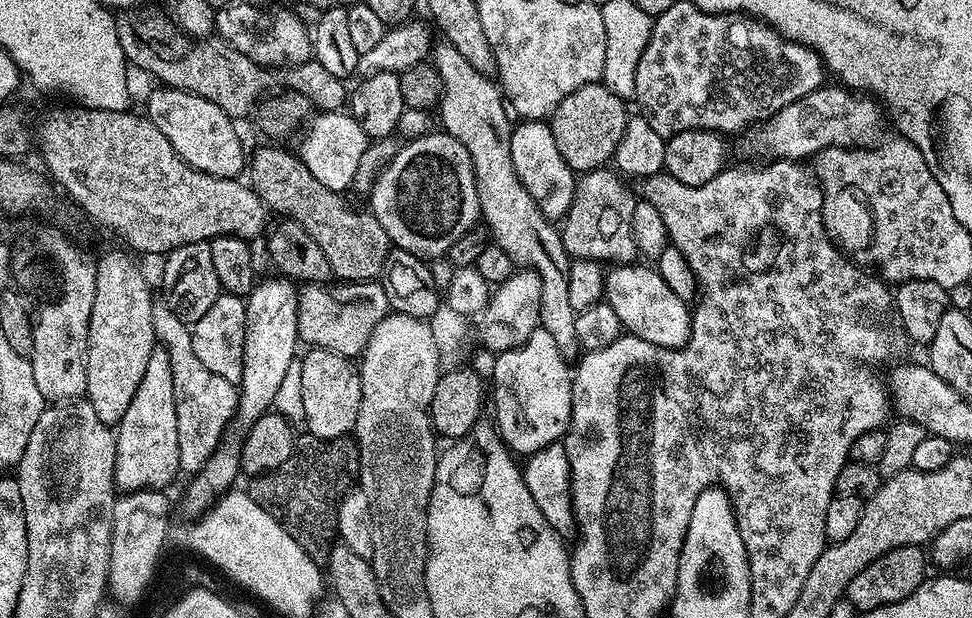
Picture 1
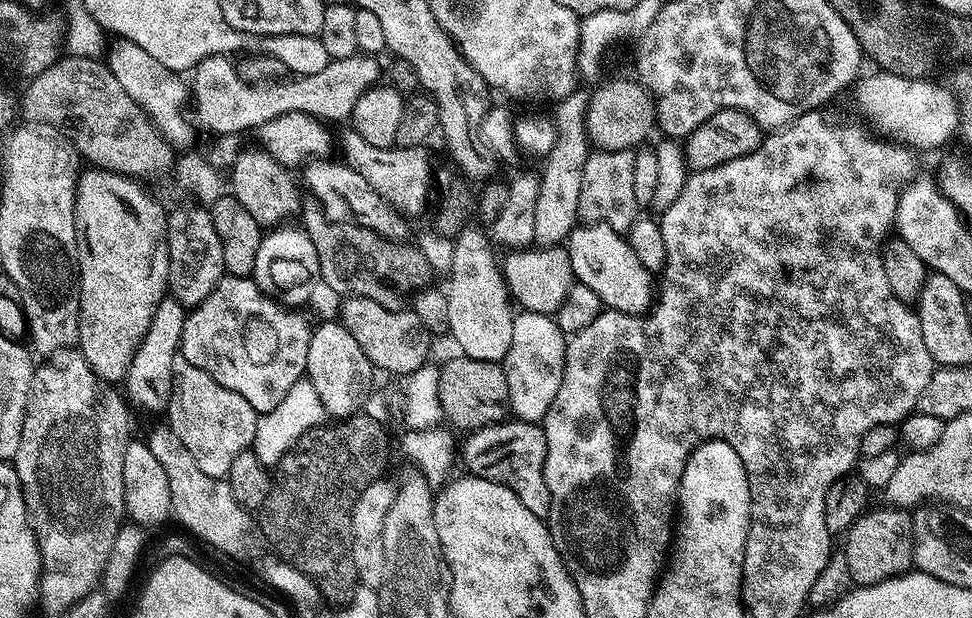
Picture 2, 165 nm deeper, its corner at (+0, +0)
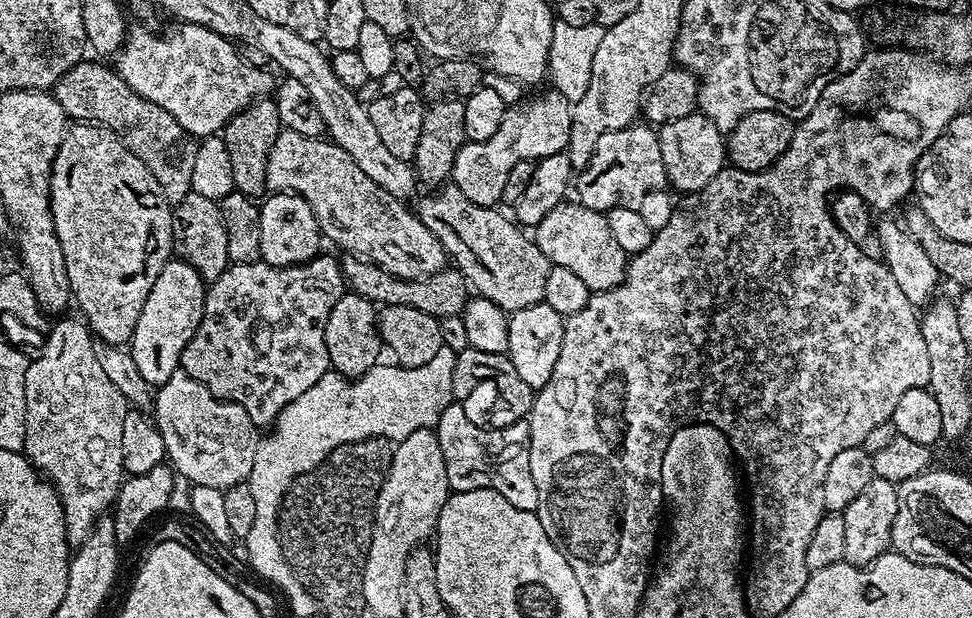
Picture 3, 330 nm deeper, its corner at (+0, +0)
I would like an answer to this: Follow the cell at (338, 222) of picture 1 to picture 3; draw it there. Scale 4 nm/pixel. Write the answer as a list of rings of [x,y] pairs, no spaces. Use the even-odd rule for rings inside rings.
[[[349,255],[343,257],[342,267],[345,285],[377,306],[385,304],[414,306],[422,310],[422,314],[430,314],[441,321],[448,316],[461,315],[470,299],[470,285],[464,279],[460,269],[455,266],[445,266],[439,272],[430,274],[421,280],[403,280],[397,276],[391,276],[378,265]]]

